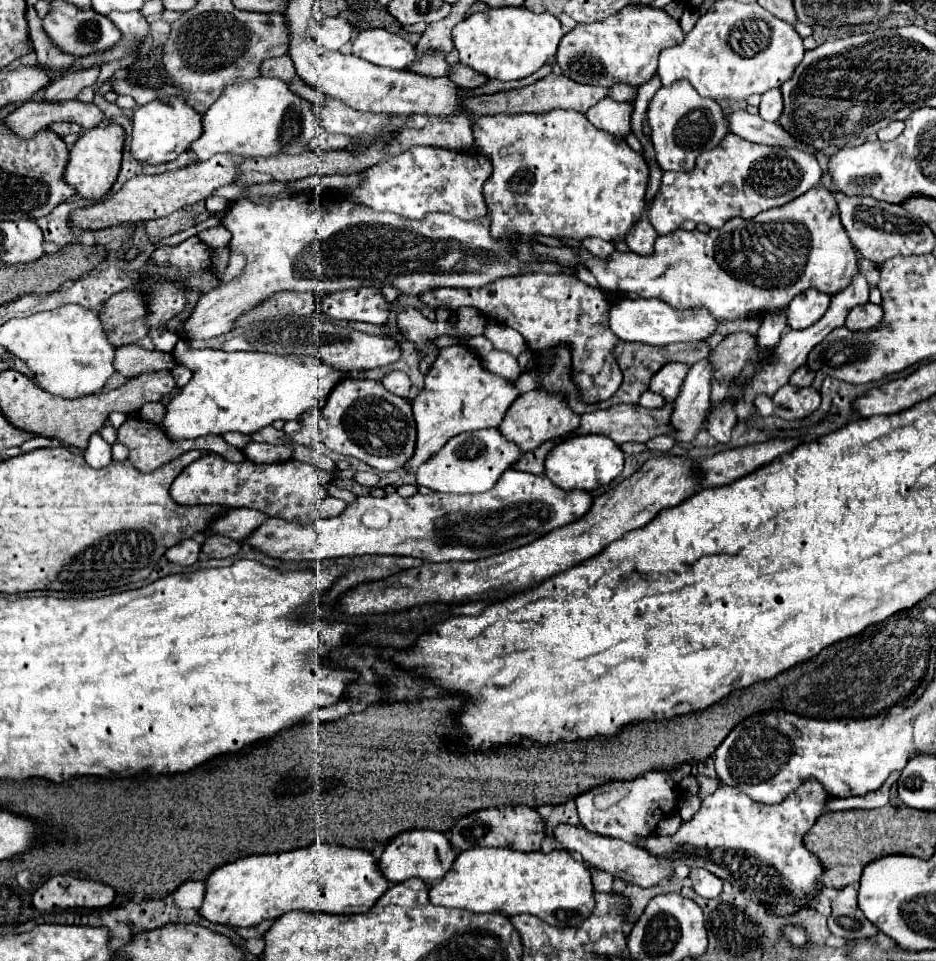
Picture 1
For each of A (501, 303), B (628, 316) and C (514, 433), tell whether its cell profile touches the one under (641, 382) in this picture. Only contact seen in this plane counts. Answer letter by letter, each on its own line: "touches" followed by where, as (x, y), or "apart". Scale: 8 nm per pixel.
A: touches (619, 369)
B: touches (662, 345)
C: touches (574, 411)

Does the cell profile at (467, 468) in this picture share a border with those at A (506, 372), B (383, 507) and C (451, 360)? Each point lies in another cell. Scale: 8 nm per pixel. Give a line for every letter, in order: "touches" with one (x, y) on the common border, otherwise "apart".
A: apart
B: touches (477, 492)
C: touches (450, 439)

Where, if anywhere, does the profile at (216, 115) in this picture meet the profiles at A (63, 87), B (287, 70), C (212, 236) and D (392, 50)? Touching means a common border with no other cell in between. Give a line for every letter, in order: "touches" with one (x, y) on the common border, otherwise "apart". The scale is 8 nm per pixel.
A: apart
B: touches (275, 77)
C: apart
D: apart

